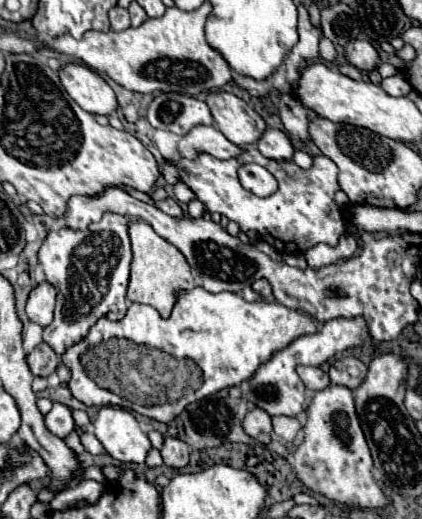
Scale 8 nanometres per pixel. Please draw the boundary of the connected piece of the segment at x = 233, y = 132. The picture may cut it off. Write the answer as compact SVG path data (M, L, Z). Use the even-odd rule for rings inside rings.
M210 92L206 98L218 130L234 144L254 144L266 130L264 118L242 98L230 92Z

